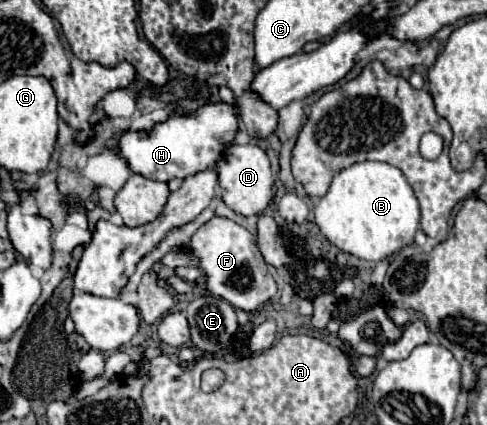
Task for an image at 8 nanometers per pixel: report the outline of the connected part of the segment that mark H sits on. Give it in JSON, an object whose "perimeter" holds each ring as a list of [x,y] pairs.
{"perimeter":[[[217,103],[217,105],[205,105],[197,111],[197,117],[187,117],[187,115],[181,115],[181,117],[169,117],[167,121],[159,123],[153,127],[153,131],[141,135],[141,133],[135,133],[135,131],[127,131],[119,137],[117,141],[117,147],[115,151],[121,153],[127,161],[129,161],[129,167],[131,171],[139,173],[139,175],[145,175],[149,179],[155,179],[155,181],[169,181],[173,177],[185,177],[185,175],[193,175],[193,173],[199,173],[199,171],[205,171],[211,163],[217,161],[225,141],[229,141],[233,135],[237,133],[237,109],[227,105],[227,103]]]}

